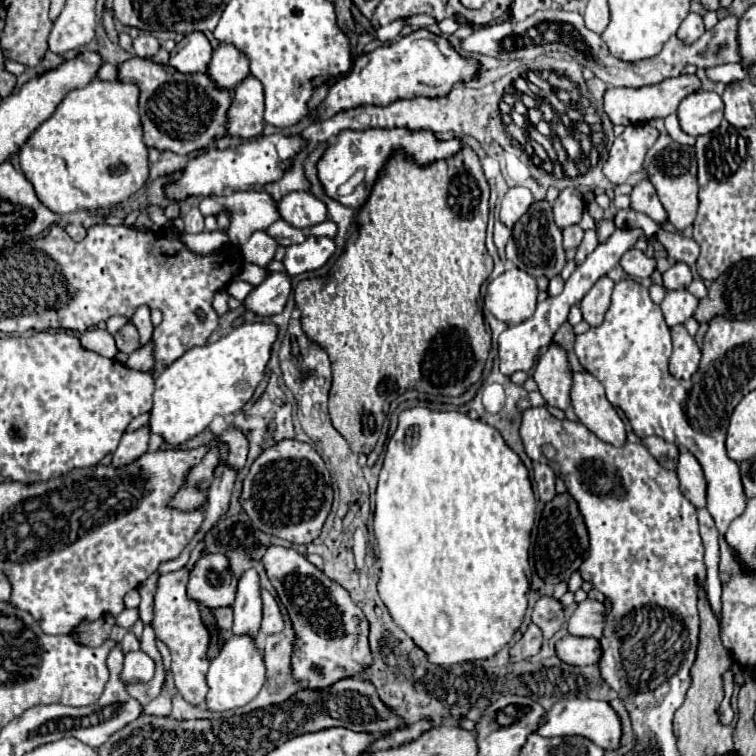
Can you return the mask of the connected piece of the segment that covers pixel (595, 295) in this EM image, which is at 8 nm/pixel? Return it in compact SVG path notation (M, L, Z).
M603 276L597 280L597 284L581 300L583 320L589 322L591 326L599 326L603 322L603 316L609 308L613 286L615 286L615 282L609 276Z

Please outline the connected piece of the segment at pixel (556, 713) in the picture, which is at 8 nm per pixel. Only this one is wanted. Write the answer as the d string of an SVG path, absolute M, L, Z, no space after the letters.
M559 700L557 704L553 704L553 708L549 708L547 724L541 726L537 732L547 738L579 734L579 736L589 738L591 742L595 742L597 746L601 746L605 750L617 750L621 736L623 736L623 726L621 726L619 714L613 710L613 706L609 702L603 702L603 700Z

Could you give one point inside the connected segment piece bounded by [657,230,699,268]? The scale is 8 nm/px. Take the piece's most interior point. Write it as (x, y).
(682, 249)

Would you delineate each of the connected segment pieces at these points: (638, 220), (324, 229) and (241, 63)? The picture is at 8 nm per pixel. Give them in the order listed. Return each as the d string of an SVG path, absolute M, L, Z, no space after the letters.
M617 210L615 214L615 226L617 228L623 228L623 226L635 226L635 228L641 228L645 232L645 236L649 238L646 255L650 258L653 257L655 242L655 236L659 232L659 224L655 224L655 220L651 220L647 214L641 214L641 212L635 212L635 210Z
M325 220L325 222L317 224L317 226L313 226L309 234L313 234L313 236L329 236L329 238L333 238L335 232L337 232L337 224L335 224L333 220Z
M221 44L213 52L213 60L207 72L219 86L235 88L241 80L249 76L247 56L243 56L243 52L239 52L237 48L231 48L231 44Z

